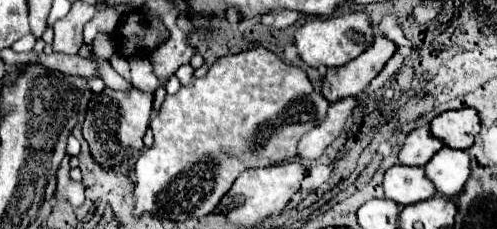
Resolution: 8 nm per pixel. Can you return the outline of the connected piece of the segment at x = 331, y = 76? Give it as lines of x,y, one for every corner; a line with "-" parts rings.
376,36
372,48
360,54
356,60
340,66
330,68
322,80
322,96
330,102
338,102
348,96
356,96
366,90
368,82
380,74
384,64
394,54
396,46
388,38

